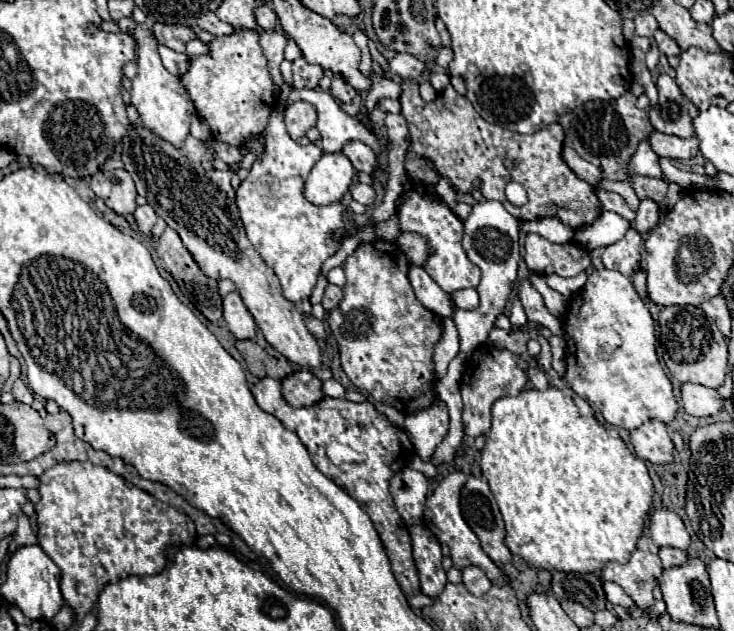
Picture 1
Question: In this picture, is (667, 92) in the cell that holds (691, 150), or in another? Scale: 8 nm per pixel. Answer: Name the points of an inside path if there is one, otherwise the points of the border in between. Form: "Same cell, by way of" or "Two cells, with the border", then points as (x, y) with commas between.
Two cells, with the border (654, 130), (658, 132), (663, 132), (664, 134), (679, 136), (680, 138), (691, 138), (695, 135)

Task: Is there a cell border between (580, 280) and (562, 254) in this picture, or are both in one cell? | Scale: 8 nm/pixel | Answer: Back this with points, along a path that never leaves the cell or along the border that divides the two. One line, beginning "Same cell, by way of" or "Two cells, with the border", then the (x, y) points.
Two cells, with the border (545, 277), (548, 274), (558, 274), (558, 276), (563, 276), (564, 278), (573, 278), (586, 271)

